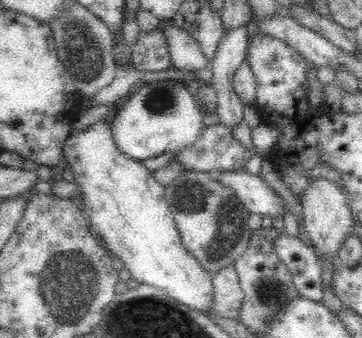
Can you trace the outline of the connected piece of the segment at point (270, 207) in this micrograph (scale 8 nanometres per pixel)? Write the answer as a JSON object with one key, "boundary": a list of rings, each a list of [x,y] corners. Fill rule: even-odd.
{"boundary":[[[247,170],[215,174],[220,183],[229,186],[236,193],[237,198],[251,213],[271,218],[283,218],[287,212],[292,214],[278,192],[261,180],[259,176],[248,174]]]}

